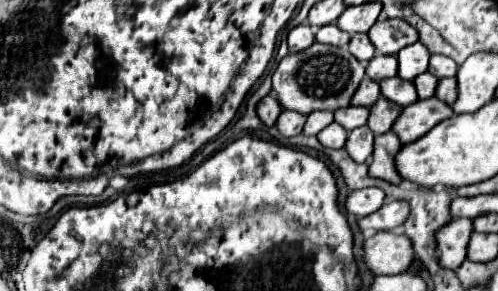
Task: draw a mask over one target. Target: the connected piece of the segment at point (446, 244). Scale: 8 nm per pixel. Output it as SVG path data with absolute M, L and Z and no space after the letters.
M454 219L452 223L448 223L448 227L440 229L440 235L436 237L438 237L438 255L442 267L456 271L464 263L472 233L474 233L472 219Z

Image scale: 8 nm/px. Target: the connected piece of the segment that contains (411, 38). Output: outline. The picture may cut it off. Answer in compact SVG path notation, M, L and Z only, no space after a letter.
M384 19L376 21L368 37L382 55L396 55L402 47L418 41L418 31L404 19Z

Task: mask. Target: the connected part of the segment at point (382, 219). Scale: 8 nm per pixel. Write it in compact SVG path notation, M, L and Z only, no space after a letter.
M388 201L382 209L376 213L362 217L358 221L362 231L390 231L398 225L402 225L410 215L410 205L406 201Z

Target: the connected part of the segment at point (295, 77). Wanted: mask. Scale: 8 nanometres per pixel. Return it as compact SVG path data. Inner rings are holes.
M314 43L306 51L288 55L280 61L276 73L272 75L272 93L284 109L300 111L302 115L308 115L318 109L336 111L350 105L350 99L356 93L362 77L364 67L356 57L352 57L348 47Z

